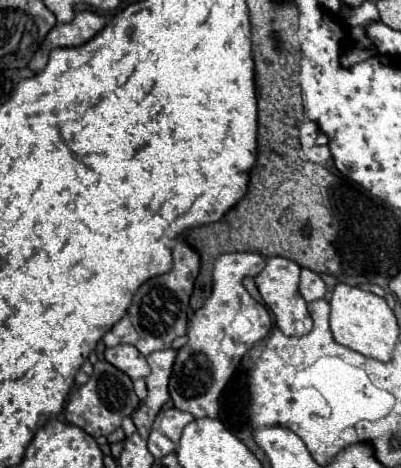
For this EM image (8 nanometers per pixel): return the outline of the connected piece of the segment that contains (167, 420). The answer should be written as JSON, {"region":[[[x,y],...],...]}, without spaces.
{"region":[[[169,407],[163,415],[161,415],[161,421],[159,421],[159,429],[161,433],[165,433],[173,443],[179,443],[179,437],[181,437],[181,431],[187,423],[193,421],[193,415],[191,413],[185,413],[185,411],[179,411],[175,407]]]}

